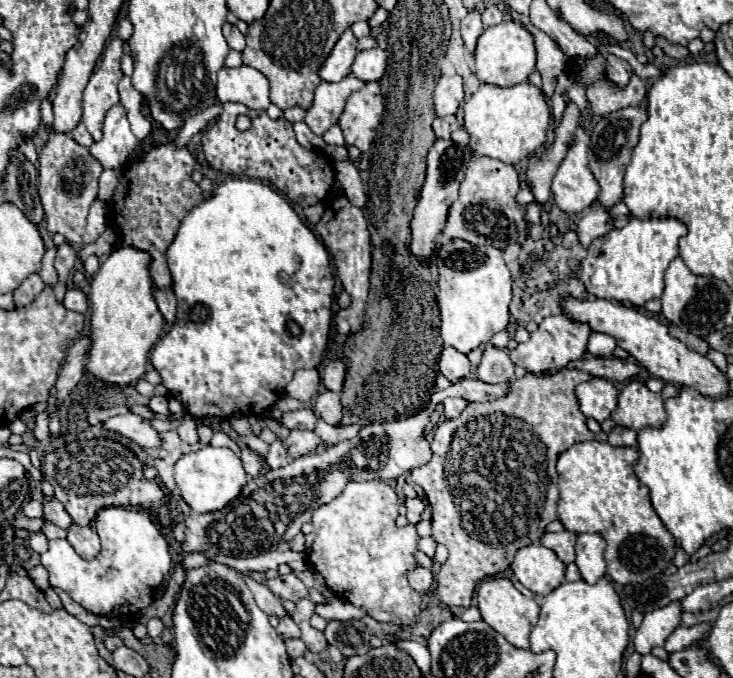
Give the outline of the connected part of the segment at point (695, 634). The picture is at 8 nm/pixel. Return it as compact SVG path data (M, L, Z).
M698 624L698 626L678 626L666 640L664 650L668 654L684 650L688 646L692 646L692 642L696 642L696 638L700 638L700 634L704 634L704 638L708 636L710 626L708 624Z

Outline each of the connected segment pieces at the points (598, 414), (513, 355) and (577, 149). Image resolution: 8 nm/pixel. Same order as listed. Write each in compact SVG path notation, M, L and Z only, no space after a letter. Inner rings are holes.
M592 378L576 386L576 398L584 416L602 422L610 418L610 412L616 408L618 390L606 378Z
M554 314L548 316L540 322L538 330L530 334L530 340L524 344L518 344L518 348L510 350L510 360L518 366L524 366L528 372L532 374L540 374L540 372L554 372L564 368L568 362L586 356L586 344L588 344L588 336L592 334L592 328L584 322L576 322L572 318L568 318L566 314Z
M580 127L576 130L574 146L568 150L552 180L554 202L566 214L578 214L586 210L600 192L600 186L588 164L588 146L590 136Z

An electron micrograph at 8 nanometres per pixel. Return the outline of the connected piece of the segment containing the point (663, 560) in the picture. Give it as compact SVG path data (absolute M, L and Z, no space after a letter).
M578 442L564 450L558 456L558 490L560 490L560 502L558 502L558 516L562 524L572 530L574 534L582 532L598 532L608 542L608 548L604 552L604 558L608 562L608 576L616 584L640 584L660 572L664 572L676 554L676 540L668 532L668 528L662 524L662 520L656 516L650 498L648 488L640 484L640 480L634 474L634 464L638 460L638 448L628 446L612 446L610 442Z

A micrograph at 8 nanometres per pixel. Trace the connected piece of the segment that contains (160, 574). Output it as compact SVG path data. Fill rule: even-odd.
M112 506L100 510L96 532L102 540L102 550L94 560L82 560L68 540L50 540L50 548L40 556L40 564L50 574L50 586L62 588L88 612L98 616L118 616L124 618L124 622L130 622L134 614L150 606L154 588L158 588L172 570L168 542L160 524L140 508ZM124 610L130 610L130 614L124 616Z

